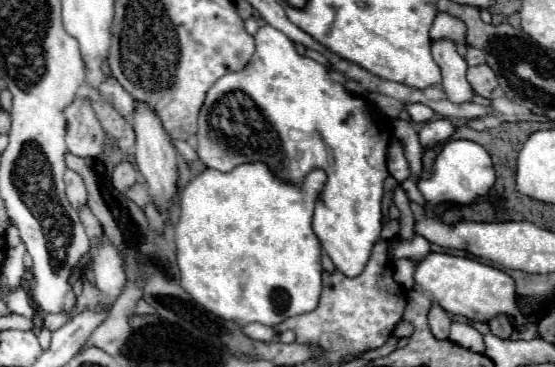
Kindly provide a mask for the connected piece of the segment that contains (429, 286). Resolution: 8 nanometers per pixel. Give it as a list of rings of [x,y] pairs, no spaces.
[[[431,252],[425,260],[417,262],[415,284],[423,292],[429,292],[433,300],[449,314],[465,316],[471,322],[491,322],[499,314],[507,316],[513,326],[521,326],[525,322],[525,316],[521,314],[515,298],[515,280],[503,270],[477,260]]]

